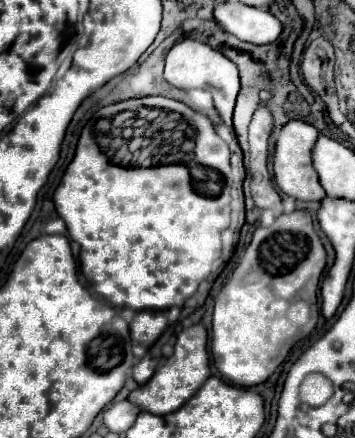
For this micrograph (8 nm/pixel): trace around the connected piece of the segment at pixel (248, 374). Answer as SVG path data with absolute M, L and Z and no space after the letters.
M306 210L280 214L270 228L254 230L252 242L214 304L212 356L224 378L238 386L264 382L290 348L316 328L316 290L324 268L326 250Z

